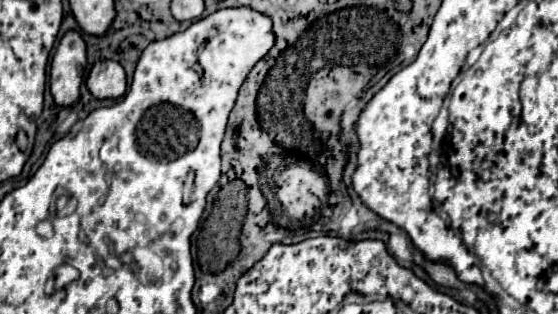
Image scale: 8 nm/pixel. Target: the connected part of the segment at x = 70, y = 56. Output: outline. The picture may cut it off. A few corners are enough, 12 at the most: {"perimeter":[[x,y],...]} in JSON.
{"perimeter":[[77,31],[59,41],[51,61],[55,105],[81,99],[87,65]]}

